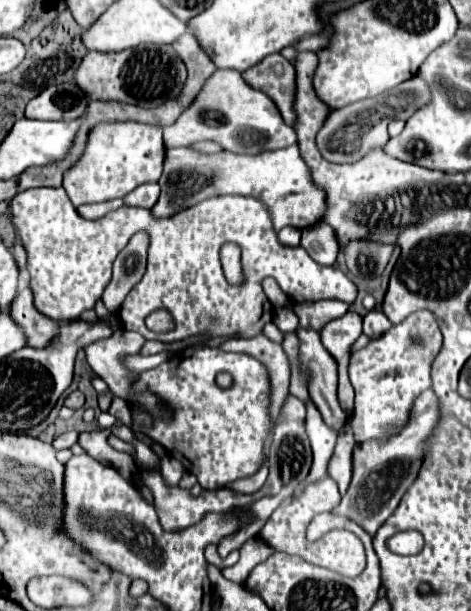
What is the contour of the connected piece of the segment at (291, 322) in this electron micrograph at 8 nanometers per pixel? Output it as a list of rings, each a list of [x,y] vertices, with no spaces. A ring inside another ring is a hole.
[[[290,307],[278,309],[274,313],[274,323],[276,323],[276,327],[282,333],[288,333],[288,331],[296,331],[298,329],[298,317],[296,317],[296,313]]]

